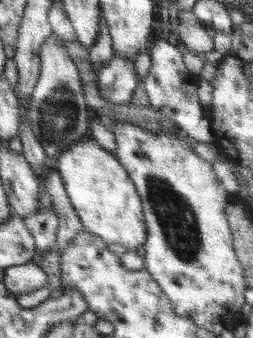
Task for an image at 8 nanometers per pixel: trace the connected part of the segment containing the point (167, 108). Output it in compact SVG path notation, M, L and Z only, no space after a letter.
M159 38L151 49L151 69L145 79L143 87L150 101L150 107L164 116L171 118L181 130L196 142L210 143L213 141L210 119L204 113L204 106L198 98L200 77L185 68L184 54L176 45L172 45L163 38Z

